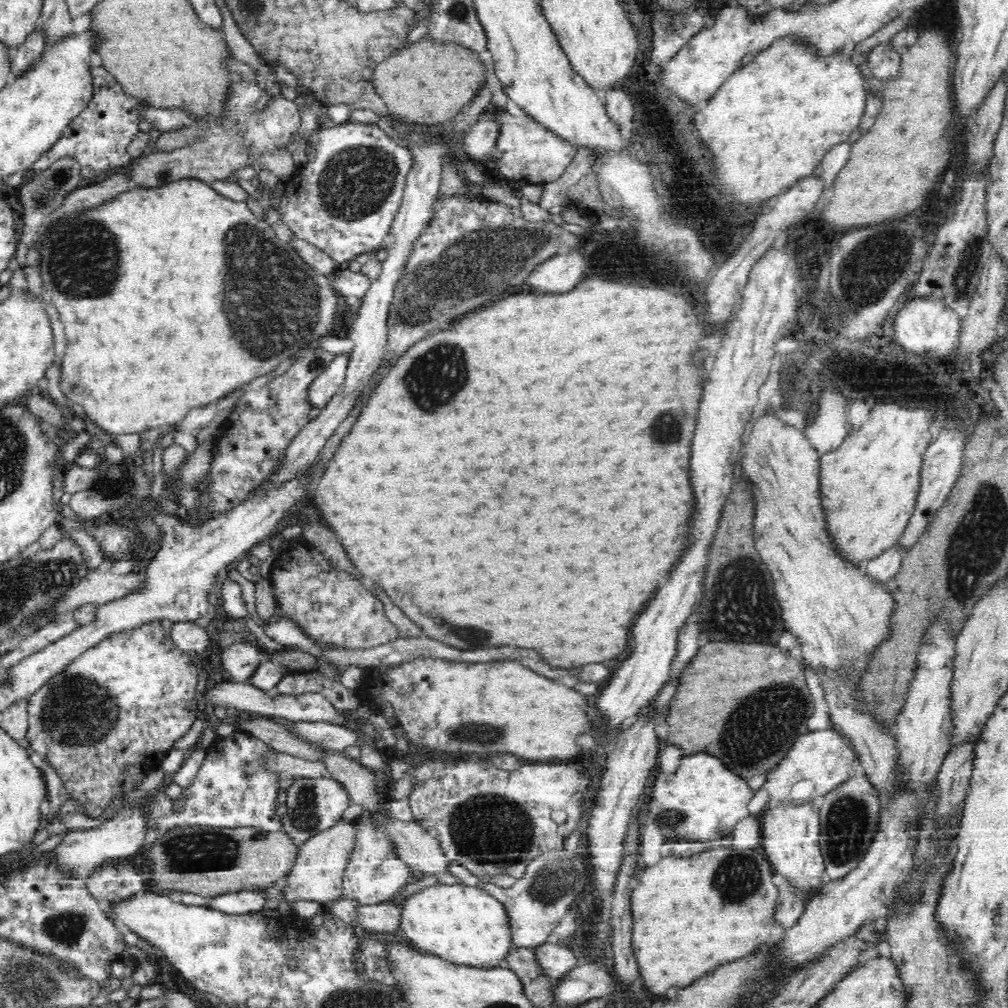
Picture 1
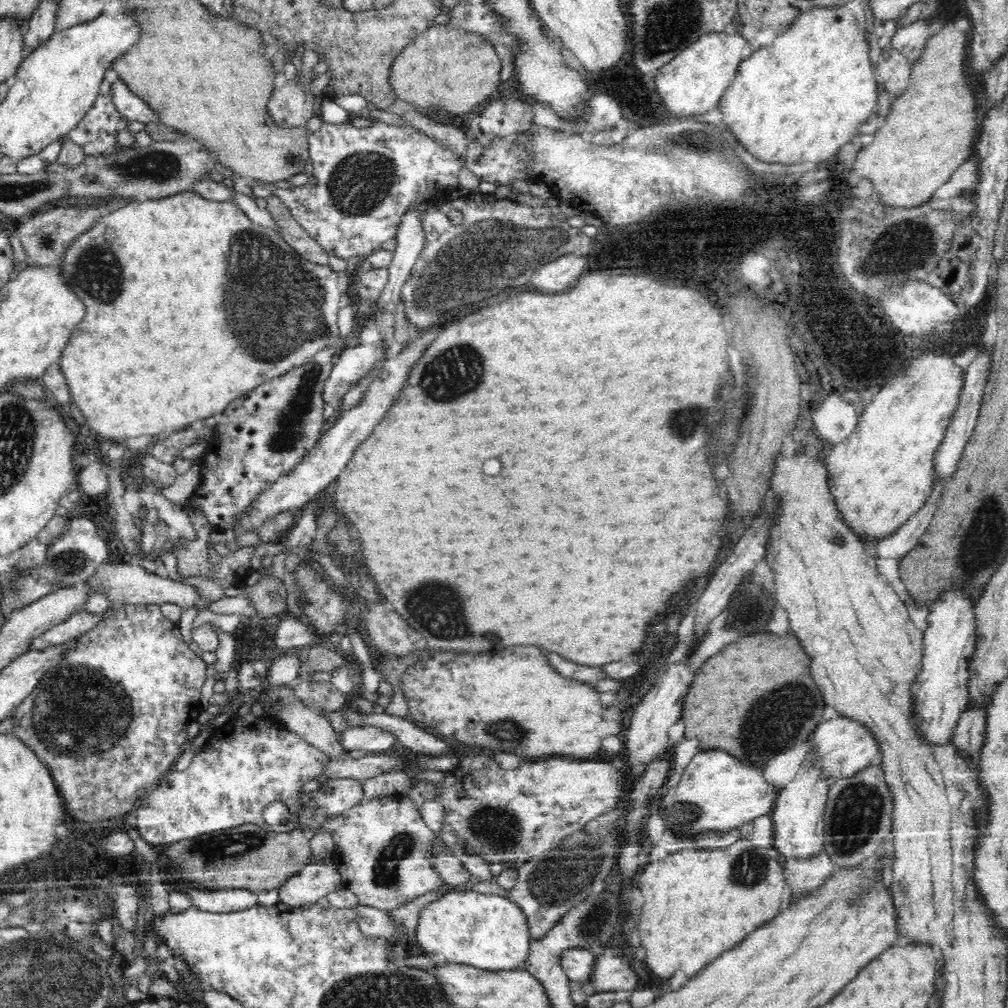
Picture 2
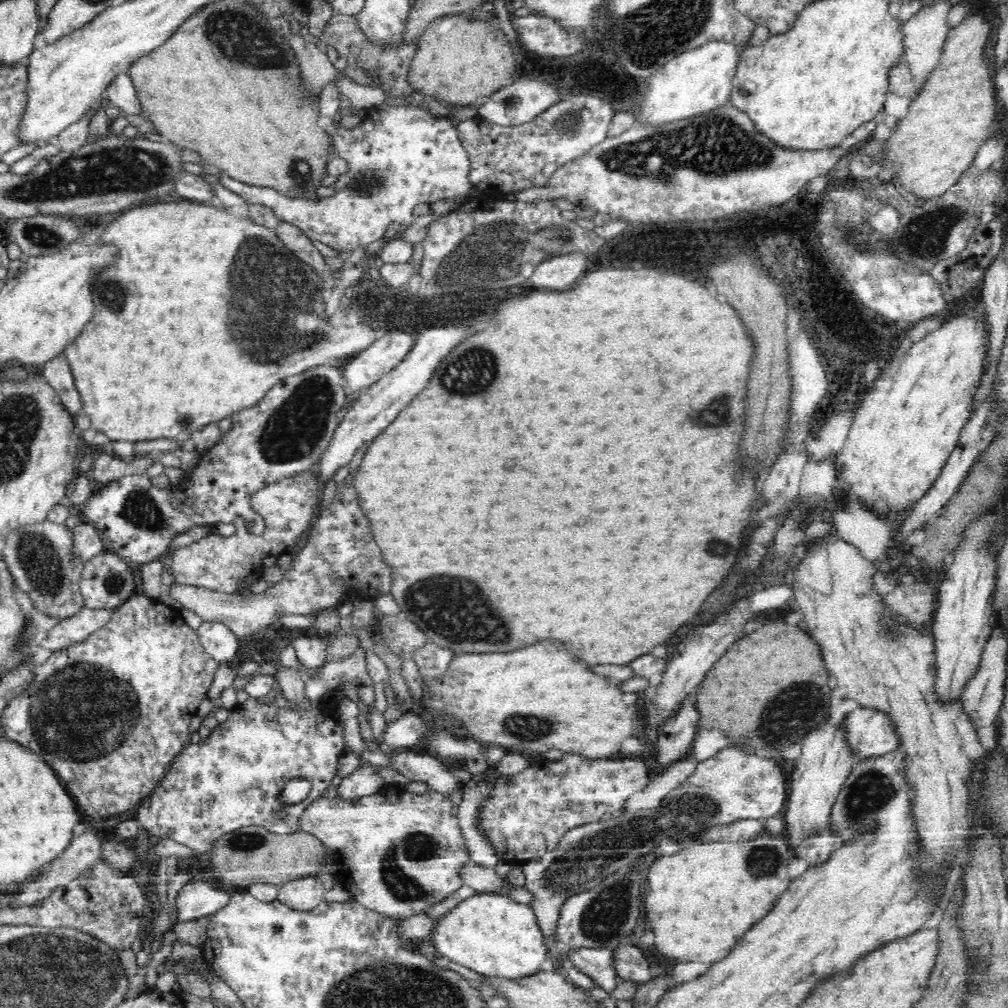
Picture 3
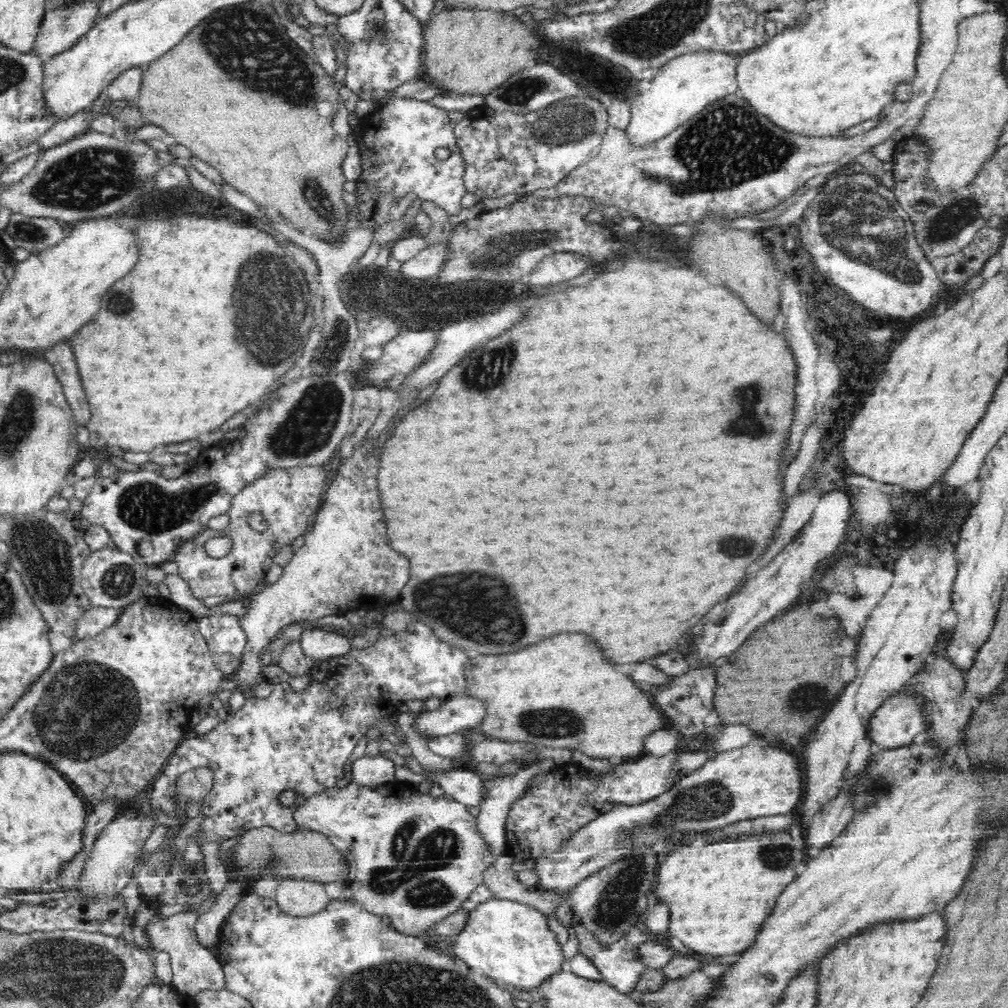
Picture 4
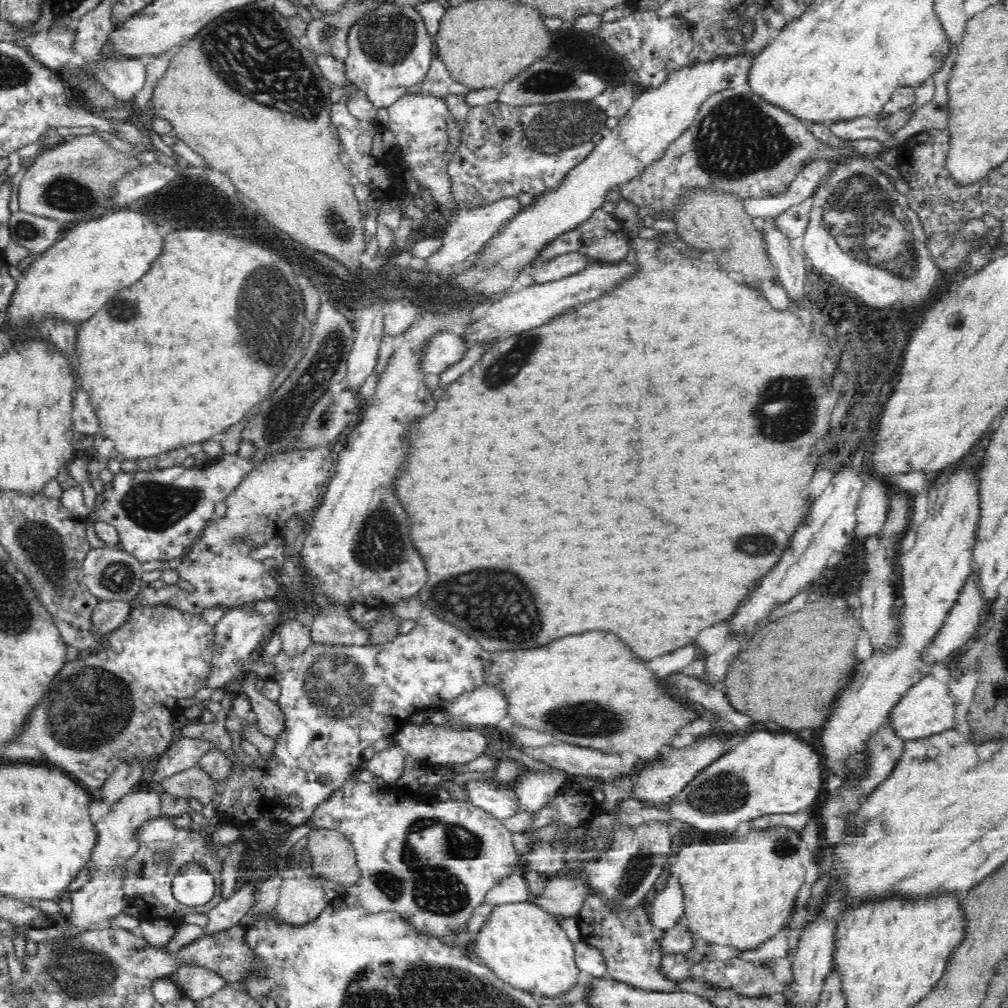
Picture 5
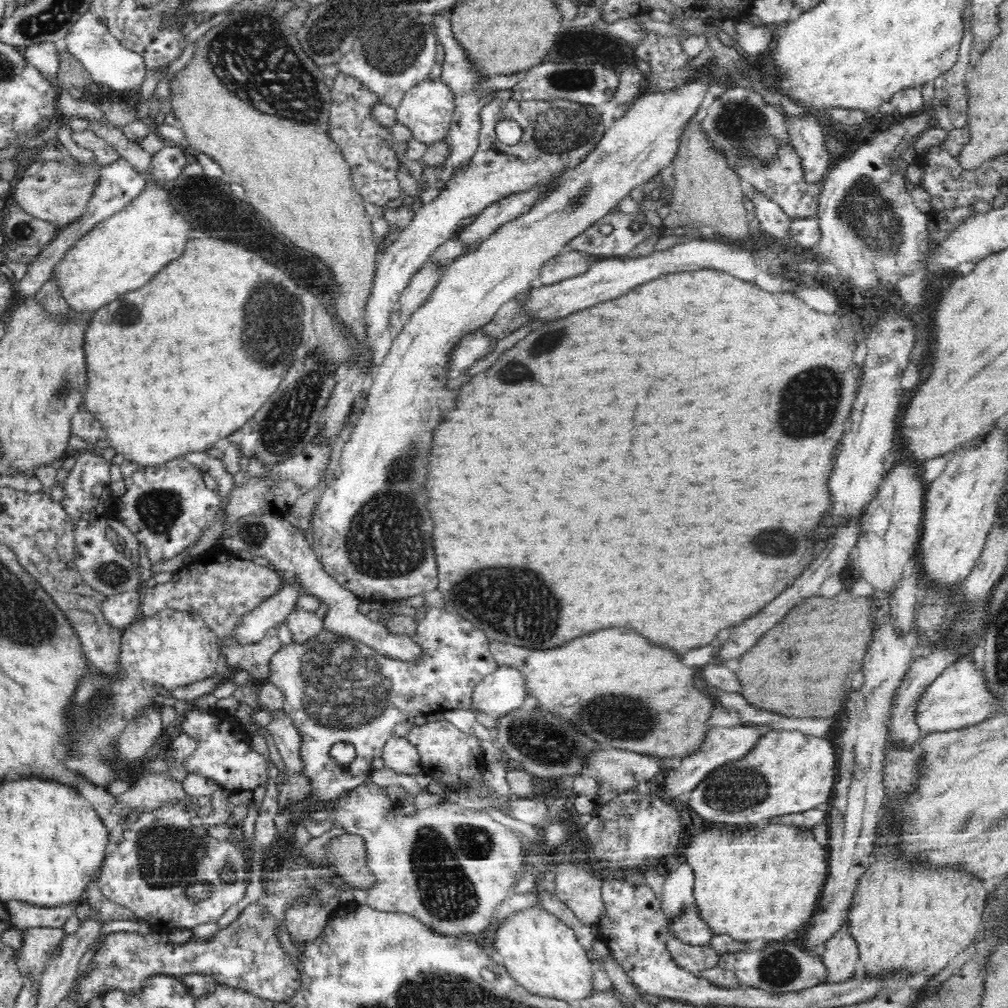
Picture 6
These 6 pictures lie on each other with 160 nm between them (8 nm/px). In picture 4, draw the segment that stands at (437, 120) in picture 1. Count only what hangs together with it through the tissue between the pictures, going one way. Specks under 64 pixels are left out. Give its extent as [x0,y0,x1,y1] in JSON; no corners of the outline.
[423,8,542,95]

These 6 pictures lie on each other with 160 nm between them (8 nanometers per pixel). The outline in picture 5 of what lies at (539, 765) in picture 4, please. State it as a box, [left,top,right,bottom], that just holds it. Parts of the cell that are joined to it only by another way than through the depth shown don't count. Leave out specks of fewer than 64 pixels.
[512,769,568,814]

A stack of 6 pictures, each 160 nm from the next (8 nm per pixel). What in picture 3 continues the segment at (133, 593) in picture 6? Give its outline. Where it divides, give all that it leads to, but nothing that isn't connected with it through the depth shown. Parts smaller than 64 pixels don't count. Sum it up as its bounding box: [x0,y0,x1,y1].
[39,606,113,651]

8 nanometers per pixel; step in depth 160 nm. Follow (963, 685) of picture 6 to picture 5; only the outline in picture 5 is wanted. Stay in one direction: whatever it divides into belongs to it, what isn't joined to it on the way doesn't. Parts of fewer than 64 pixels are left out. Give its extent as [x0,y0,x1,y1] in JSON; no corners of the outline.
[889,674,958,740]

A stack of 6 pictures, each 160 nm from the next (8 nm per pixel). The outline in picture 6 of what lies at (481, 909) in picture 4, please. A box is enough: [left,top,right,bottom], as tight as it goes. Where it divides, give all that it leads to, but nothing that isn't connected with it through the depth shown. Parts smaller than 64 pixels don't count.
[494,904,596,1002]

